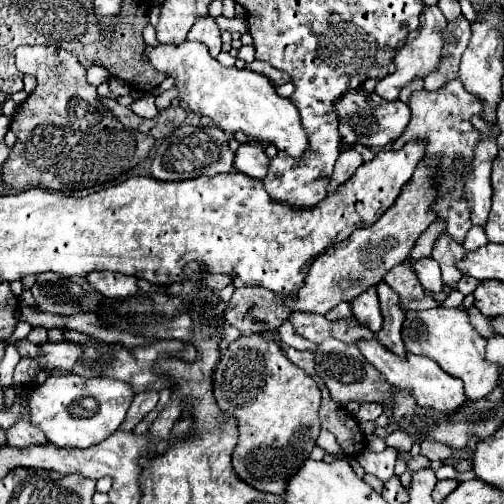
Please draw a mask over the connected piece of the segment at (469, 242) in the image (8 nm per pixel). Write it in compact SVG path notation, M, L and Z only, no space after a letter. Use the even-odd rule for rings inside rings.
M473 226L473 228L469 230L469 234L467 234L463 246L465 246L467 252L471 252L471 250L477 250L477 248L485 246L487 242L489 242L489 240L487 240L487 236L485 236L485 228L483 228L483 226L481 226L481 228Z

